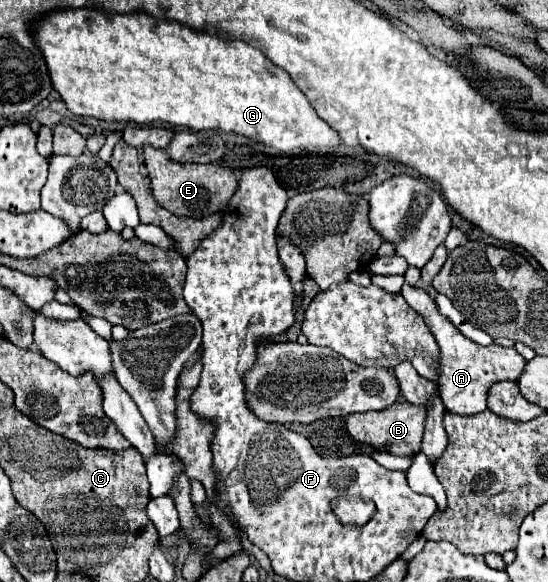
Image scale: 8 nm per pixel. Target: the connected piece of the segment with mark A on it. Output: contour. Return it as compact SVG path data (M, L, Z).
M412 285L402 287L402 297L406 303L424 317L426 325L430 327L430 333L438 341L440 359L438 359L438 389L440 397L444 401L446 411L452 411L456 415L474 415L486 409L486 397L492 383L498 383L502 379L516 381L522 375L522 369L526 365L526 359L514 349L514 347L502 347L502 345L488 345L482 347L470 339L466 339L446 317L442 317L436 311L434 299L424 291L416 289Z

